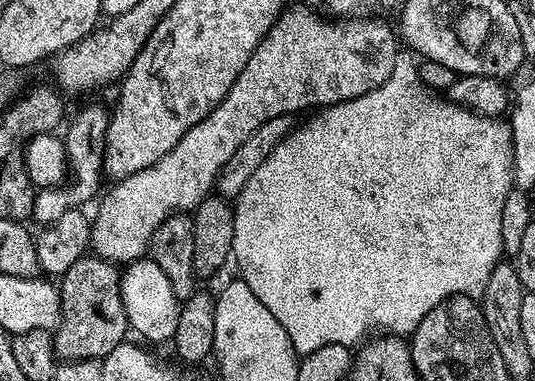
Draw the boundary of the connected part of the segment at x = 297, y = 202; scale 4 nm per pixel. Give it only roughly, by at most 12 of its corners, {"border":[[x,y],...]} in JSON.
{"border":[[386,84],[234,200],[297,355],[411,336],[505,253],[511,125]]}

